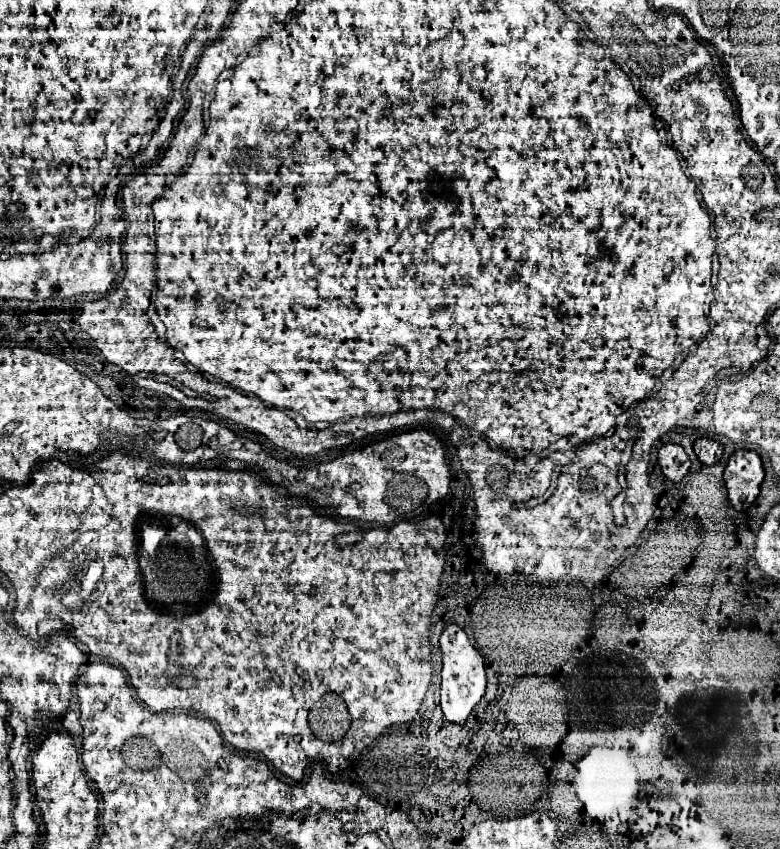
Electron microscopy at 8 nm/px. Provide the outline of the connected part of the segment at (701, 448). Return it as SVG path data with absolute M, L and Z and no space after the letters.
M699 438L699 440L695 440L693 448L695 448L697 458L703 464L717 464L721 460L721 456L723 456L723 446L719 442L713 442L711 438Z

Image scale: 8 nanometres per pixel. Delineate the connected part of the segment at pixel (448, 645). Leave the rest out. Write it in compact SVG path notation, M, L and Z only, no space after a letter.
M449 624L441 634L441 652L443 652L443 670L441 670L441 708L449 722L463 724L473 708L481 702L487 678L485 678L485 662L483 656L471 646L467 634L457 626Z

